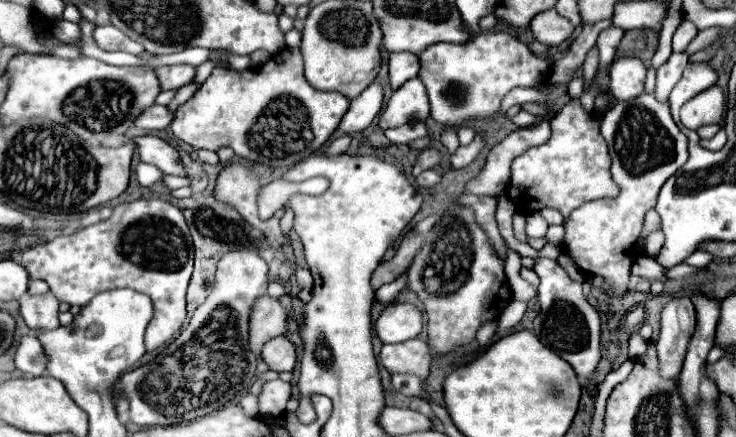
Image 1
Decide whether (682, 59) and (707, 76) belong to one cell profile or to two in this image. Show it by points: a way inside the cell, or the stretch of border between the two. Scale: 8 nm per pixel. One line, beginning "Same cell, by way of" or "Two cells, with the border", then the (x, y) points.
Two cells, with the border (668, 103), (670, 93), (690, 62)

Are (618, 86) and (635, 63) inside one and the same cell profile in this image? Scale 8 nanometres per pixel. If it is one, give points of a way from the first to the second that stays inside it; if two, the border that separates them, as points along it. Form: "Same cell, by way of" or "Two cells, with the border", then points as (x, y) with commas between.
Same cell, by way of (618, 85)

